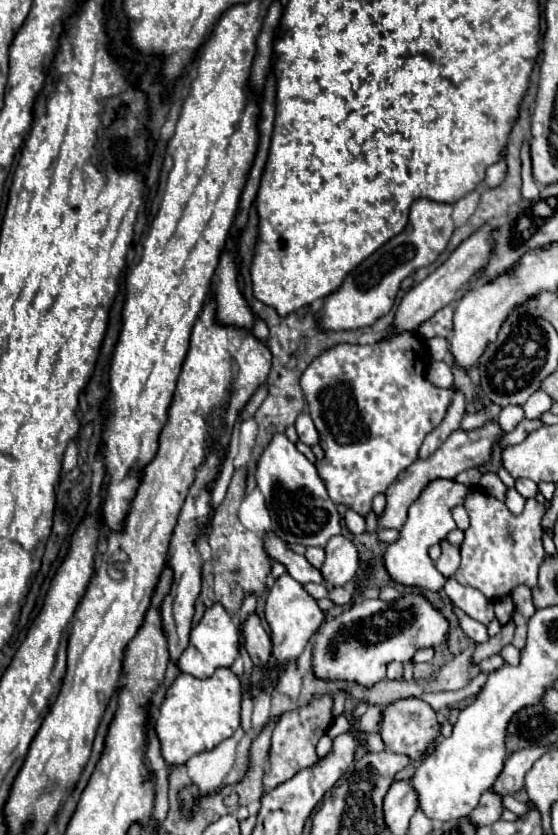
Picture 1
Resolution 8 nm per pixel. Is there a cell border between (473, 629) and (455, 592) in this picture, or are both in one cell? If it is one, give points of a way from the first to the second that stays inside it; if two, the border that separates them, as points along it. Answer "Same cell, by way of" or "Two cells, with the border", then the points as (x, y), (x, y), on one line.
Two cells, with the border (453, 605), (459, 606), (466, 614), (468, 614), (468, 616), (474, 618), (474, 620), (478, 620), (478, 622), (487, 625)

